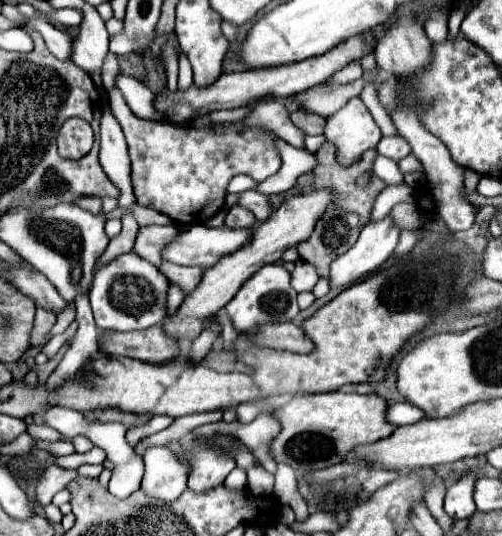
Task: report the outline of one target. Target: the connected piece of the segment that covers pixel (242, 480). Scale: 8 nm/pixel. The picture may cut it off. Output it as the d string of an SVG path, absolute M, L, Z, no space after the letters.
M236 466L236 468L228 474L228 478L226 478L224 482L226 482L228 488L234 488L234 490L246 486L246 470L242 470L242 468Z

